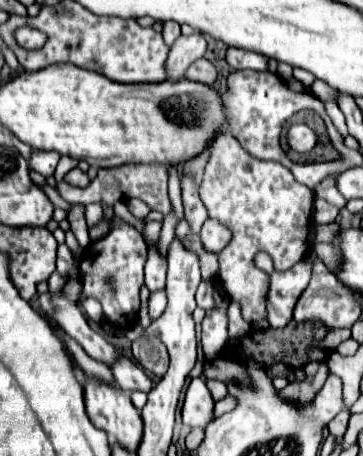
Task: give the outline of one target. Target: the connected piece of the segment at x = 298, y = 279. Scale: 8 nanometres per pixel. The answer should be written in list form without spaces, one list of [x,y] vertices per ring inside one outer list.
[[[267,253],[257,254],[256,257],[265,257],[265,272],[269,272],[269,278],[271,278],[269,292],[265,296],[265,300],[267,300],[267,322],[273,328],[283,328],[293,316],[293,306],[297,302],[299,292],[303,292],[305,284],[309,282],[312,264],[301,260],[285,272],[277,272]]]

